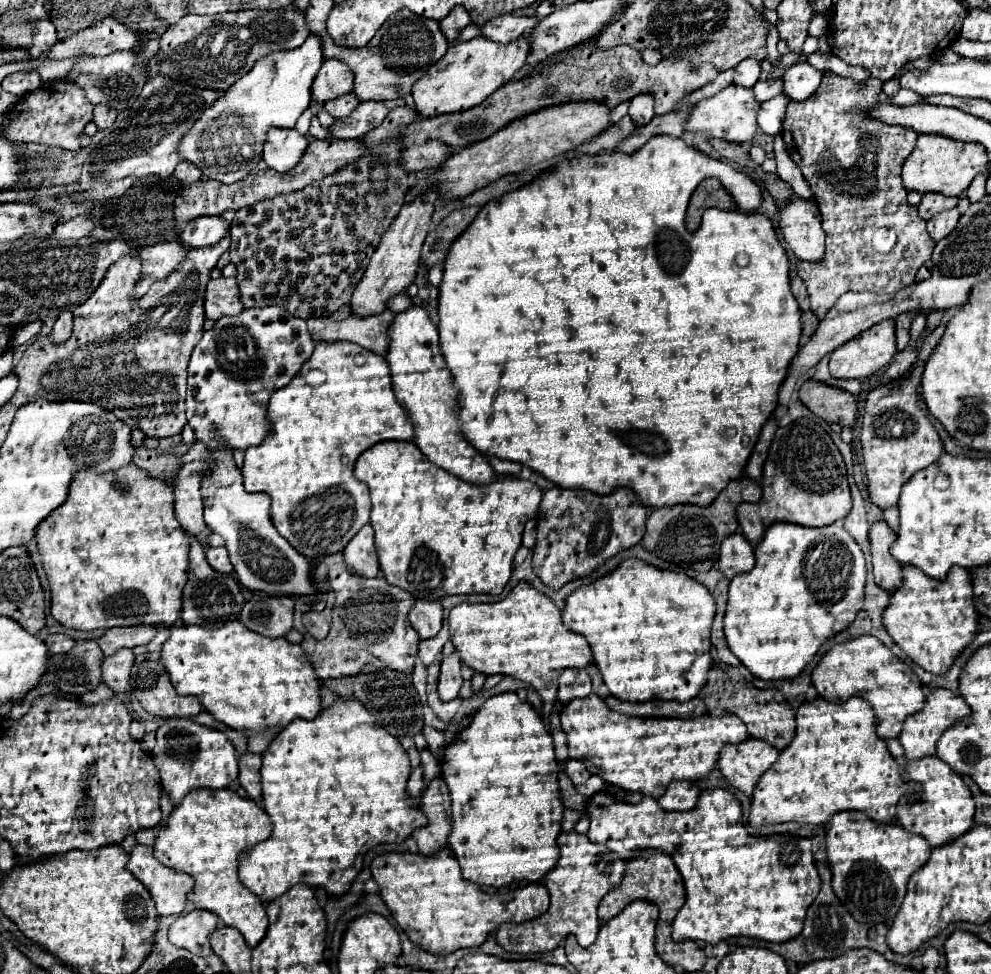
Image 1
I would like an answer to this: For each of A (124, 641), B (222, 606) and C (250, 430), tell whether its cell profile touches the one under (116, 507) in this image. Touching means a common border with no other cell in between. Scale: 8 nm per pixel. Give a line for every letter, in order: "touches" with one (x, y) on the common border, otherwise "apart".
A: touches (132, 626)
B: touches (186, 580)
C: apart

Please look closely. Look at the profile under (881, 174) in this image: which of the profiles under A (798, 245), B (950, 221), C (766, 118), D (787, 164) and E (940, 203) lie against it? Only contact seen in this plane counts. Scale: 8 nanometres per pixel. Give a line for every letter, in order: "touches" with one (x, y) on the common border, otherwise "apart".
A: touches (823, 232)
B: touches (928, 232)
C: touches (783, 116)
D: touches (798, 166)
E: touches (918, 215)

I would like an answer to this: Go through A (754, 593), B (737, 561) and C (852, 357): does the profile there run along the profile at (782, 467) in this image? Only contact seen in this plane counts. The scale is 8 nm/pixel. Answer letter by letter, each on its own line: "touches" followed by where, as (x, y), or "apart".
A: touches (795, 523)
B: touches (746, 537)
C: apart

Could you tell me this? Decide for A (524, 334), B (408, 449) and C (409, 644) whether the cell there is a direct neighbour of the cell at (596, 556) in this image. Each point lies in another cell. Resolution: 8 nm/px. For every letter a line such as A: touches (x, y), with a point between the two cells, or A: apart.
A: touches (606, 494)
B: touches (538, 505)
C: apart

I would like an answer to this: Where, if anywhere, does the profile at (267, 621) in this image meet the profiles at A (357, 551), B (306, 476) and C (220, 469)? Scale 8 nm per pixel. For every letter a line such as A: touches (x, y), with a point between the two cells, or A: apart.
A: apart
B: apart
C: touches (280, 594)

